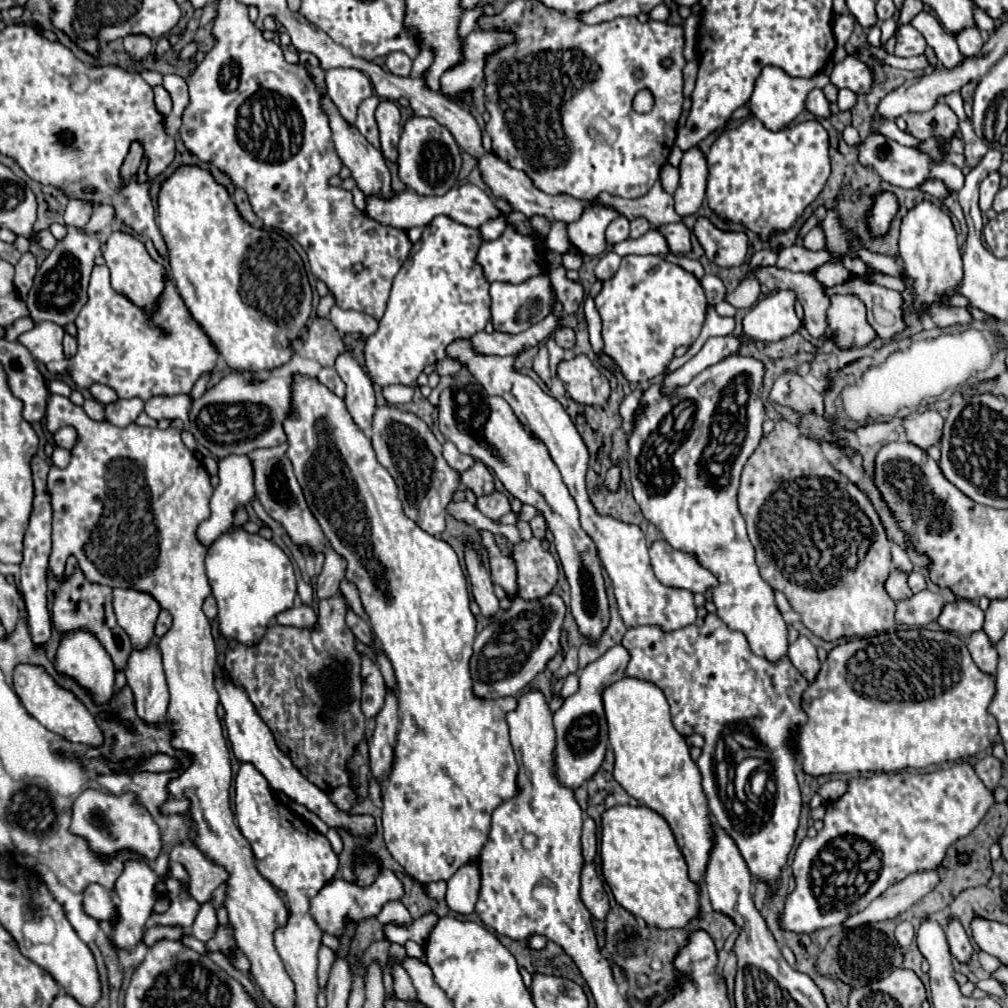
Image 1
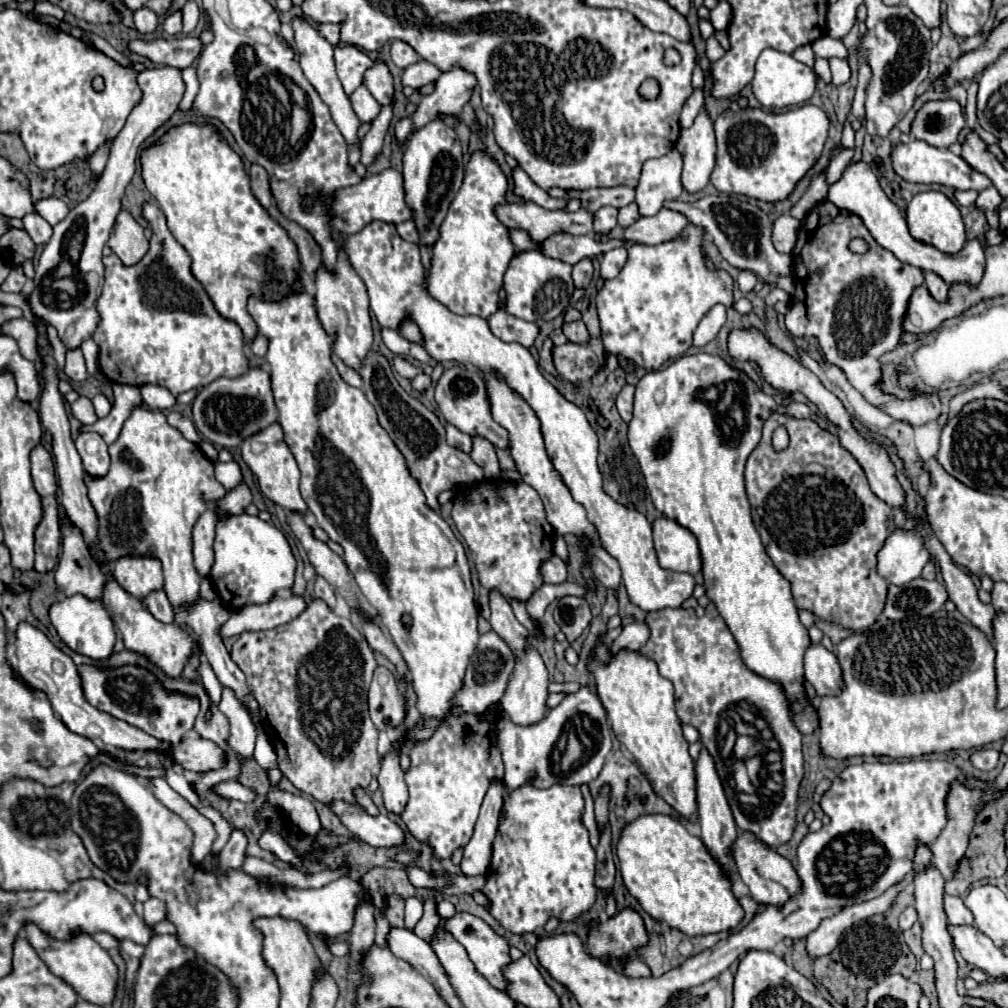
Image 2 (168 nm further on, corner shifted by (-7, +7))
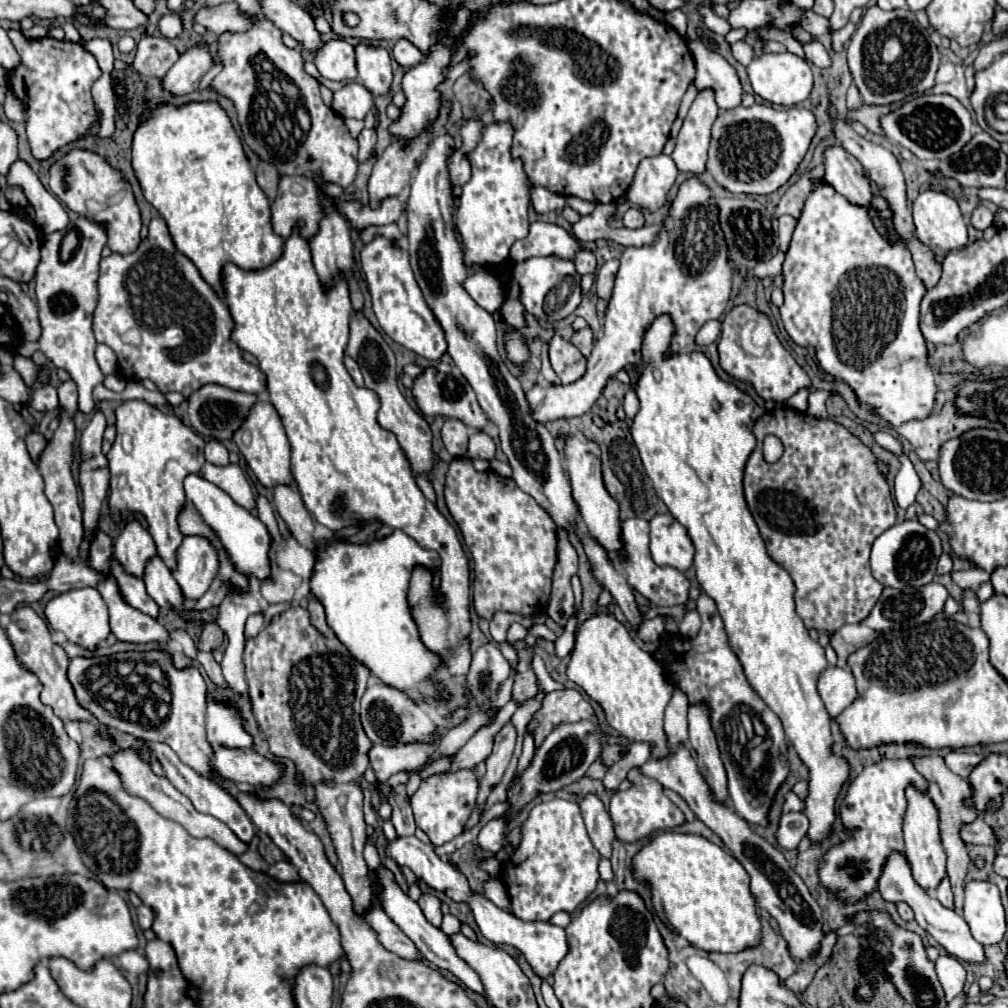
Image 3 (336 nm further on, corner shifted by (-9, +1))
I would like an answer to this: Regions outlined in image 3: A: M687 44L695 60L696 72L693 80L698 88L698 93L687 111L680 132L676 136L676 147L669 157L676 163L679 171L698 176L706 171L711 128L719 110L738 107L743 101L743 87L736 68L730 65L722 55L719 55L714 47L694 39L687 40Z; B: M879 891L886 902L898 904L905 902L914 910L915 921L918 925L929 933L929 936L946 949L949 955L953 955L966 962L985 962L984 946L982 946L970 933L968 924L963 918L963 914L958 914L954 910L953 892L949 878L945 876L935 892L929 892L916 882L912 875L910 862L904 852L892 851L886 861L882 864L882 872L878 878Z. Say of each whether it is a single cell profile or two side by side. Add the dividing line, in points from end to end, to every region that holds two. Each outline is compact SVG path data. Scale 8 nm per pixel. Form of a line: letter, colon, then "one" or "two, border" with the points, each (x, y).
A: two, border (698, 90), (709, 87), (714, 93), (714, 99), (719, 109)
B: two, border (934, 893), (935, 898), (939, 902), (953, 910)

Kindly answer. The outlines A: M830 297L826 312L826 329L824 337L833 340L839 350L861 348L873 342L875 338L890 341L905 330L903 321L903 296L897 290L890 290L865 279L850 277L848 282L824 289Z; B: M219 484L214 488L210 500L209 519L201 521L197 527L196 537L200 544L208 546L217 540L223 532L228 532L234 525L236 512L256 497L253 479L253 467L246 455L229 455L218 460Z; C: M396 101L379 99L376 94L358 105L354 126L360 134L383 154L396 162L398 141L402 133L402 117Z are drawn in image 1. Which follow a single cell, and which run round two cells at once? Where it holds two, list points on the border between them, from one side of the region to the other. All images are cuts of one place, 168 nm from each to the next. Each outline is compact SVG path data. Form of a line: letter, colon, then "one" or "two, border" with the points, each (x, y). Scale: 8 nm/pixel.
A: two, border (829, 296), (841, 292), (855, 293), (864, 304), (868, 323), (878, 335)
B: one
C: two, border (380, 99), (374, 110), (374, 120), (379, 133), (380, 148)

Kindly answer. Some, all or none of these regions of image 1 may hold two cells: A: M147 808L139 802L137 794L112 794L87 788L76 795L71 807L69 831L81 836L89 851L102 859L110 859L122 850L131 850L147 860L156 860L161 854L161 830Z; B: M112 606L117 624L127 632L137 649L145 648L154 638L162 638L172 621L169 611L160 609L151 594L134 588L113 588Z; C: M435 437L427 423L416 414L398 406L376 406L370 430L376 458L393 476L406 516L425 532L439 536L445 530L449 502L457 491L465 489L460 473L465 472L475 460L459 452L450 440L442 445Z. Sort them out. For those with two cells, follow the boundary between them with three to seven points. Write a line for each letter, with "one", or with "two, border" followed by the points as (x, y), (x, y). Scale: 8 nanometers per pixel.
A: one
B: two, border (160, 609), (157, 612), (153, 625), (153, 635), (155, 637)
C: two, border (443, 445), (441, 450), (442, 456), (453, 468), (460, 472)

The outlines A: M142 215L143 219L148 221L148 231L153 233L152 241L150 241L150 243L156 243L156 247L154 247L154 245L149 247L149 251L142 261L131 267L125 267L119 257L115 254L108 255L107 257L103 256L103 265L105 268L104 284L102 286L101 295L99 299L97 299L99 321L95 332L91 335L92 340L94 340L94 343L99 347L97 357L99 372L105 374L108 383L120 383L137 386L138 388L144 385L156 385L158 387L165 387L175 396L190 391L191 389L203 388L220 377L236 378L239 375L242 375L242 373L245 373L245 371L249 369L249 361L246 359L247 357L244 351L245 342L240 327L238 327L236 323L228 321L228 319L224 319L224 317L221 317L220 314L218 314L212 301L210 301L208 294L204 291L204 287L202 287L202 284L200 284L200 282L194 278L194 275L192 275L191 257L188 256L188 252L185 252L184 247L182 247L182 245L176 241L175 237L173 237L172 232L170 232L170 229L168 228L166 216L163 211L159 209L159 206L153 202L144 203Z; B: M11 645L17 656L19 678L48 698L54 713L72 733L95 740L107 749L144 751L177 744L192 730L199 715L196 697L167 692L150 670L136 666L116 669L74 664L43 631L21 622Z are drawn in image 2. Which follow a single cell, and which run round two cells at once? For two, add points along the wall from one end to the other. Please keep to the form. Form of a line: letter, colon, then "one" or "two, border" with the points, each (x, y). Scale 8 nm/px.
A: one
B: two, border (78, 666), (77, 669), (83, 694), (91, 704), (147, 732), (162, 744)

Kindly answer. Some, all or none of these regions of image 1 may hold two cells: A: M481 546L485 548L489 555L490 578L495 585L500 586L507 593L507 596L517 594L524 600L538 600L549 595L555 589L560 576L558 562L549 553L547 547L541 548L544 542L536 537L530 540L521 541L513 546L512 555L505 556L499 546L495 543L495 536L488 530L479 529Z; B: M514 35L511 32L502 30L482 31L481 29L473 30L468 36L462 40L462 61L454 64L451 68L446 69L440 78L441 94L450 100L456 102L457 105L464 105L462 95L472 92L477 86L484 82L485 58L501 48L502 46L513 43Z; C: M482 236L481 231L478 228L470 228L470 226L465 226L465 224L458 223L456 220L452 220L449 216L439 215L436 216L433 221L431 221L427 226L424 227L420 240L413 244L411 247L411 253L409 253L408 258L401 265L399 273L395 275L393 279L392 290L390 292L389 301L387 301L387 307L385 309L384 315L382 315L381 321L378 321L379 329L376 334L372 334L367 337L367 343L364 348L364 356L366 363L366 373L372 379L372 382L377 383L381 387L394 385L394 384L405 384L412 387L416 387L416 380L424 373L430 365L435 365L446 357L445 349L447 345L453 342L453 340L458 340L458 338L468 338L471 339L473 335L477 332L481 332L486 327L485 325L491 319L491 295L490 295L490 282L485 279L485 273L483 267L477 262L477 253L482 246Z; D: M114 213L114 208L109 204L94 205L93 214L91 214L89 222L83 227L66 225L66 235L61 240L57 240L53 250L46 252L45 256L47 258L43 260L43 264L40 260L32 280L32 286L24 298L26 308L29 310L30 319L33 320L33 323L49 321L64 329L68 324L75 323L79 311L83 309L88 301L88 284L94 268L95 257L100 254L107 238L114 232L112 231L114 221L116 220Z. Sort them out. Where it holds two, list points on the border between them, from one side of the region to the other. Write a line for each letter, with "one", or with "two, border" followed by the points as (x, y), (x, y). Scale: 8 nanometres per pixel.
A: two, border (512, 555), (517, 574), (517, 593)
B: one
C: one
D: two, border (82, 227), (88, 233), (95, 233), (103, 243)

